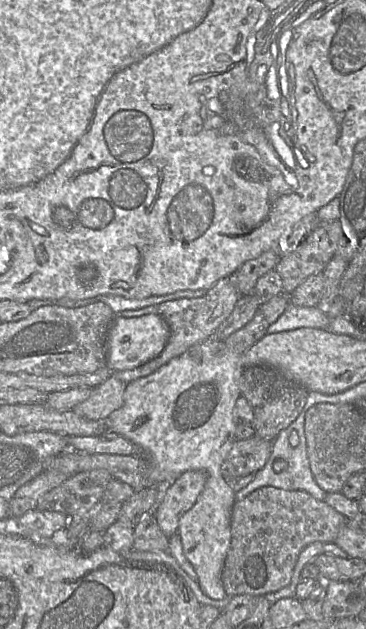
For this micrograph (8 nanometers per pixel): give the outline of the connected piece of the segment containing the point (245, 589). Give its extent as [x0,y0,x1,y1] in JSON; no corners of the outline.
[222,487,349,596]

